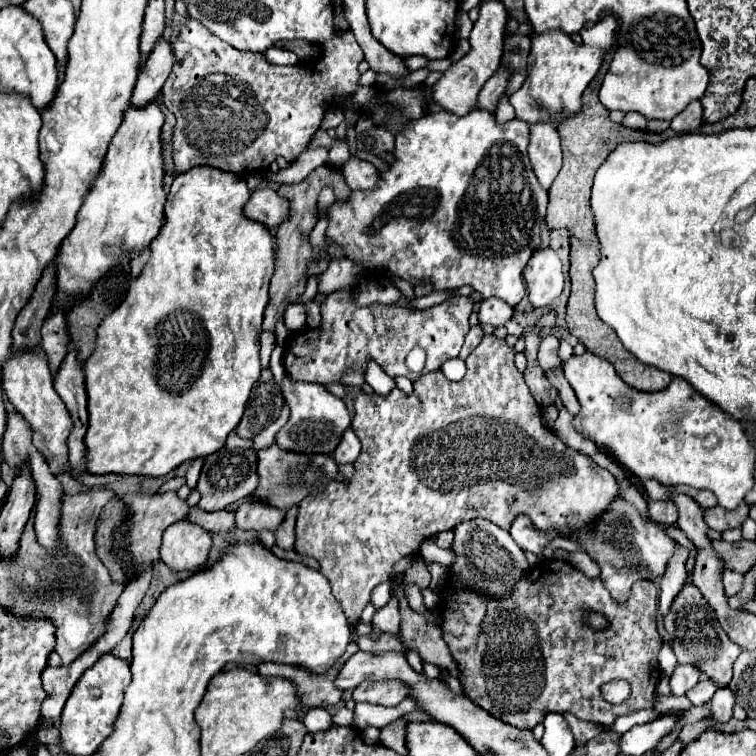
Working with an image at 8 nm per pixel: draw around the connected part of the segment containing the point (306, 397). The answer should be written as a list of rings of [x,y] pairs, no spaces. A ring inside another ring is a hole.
[[[284,376],[282,380],[282,394],[290,408],[290,418],[278,430],[276,444],[282,450],[298,454],[332,454],[344,430],[350,426],[350,412],[346,404],[340,398],[332,396],[322,384],[294,382],[290,376]]]

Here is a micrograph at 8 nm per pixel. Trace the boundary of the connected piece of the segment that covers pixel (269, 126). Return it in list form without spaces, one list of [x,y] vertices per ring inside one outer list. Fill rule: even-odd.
[[[184,18],[180,32],[172,42],[174,66],[172,74],[162,88],[164,104],[176,116],[174,128],[174,164],[176,172],[188,172],[194,166],[212,166],[224,172],[246,174],[268,168],[278,156],[294,162],[298,154],[310,144],[314,132],[320,128],[324,112],[332,106],[344,106],[346,96],[354,96],[354,104],[360,112],[368,112],[376,100],[374,86],[358,86],[358,64],[364,58],[350,30],[338,32],[324,46],[324,56],[318,62],[306,62],[300,66],[276,66],[270,64],[260,52],[240,52],[226,42],[220,42],[214,34],[208,34],[194,18]]]

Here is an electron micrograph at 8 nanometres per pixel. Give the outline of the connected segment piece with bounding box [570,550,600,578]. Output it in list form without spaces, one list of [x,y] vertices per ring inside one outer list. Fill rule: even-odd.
[[[570,552],[570,564],[572,566],[576,566],[578,570],[582,570],[584,574],[588,574],[588,576],[592,576],[592,578],[596,578],[596,576],[600,576],[600,568],[596,566],[596,562],[588,556],[588,554],[584,554],[584,552]]]

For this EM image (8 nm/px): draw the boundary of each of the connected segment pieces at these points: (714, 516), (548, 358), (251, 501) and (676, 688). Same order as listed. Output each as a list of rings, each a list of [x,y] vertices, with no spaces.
[[[742,502],[736,510],[724,510],[720,506],[714,506],[710,510],[704,510],[704,522],[708,528],[724,532],[728,528],[740,528],[742,522],[748,518],[748,504]]]
[[[552,336],[542,338],[540,352],[538,352],[538,362],[540,362],[540,366],[544,370],[558,370],[558,368],[562,368],[564,362],[558,356],[558,346],[560,346],[558,338],[552,338]]]
[[[254,496],[244,498],[236,510],[236,526],[242,530],[256,530],[256,534],[262,528],[274,532],[282,520],[284,514],[278,508],[272,508],[270,504]]]
[[[678,664],[670,676],[670,690],[676,696],[684,696],[696,682],[700,680],[702,672],[692,664]]]

